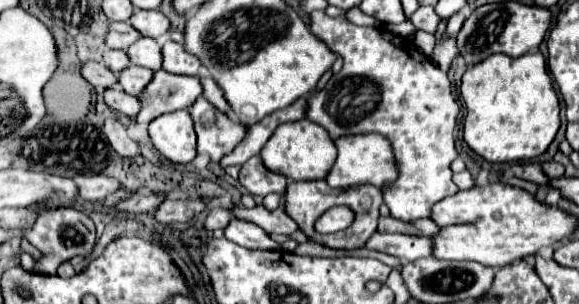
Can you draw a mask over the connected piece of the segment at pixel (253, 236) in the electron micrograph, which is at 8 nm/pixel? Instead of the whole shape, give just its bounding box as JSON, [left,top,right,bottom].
[223,219,279,251]

